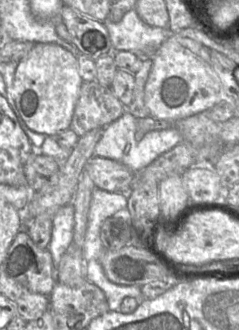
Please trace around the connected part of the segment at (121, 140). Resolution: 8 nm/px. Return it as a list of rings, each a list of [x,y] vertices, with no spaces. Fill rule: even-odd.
[[[125,111],[121,117],[103,129],[101,138],[94,148],[93,155],[118,161],[132,172],[137,172],[183,141],[181,133],[176,128],[150,131],[139,140],[135,137],[136,131],[137,118]]]

